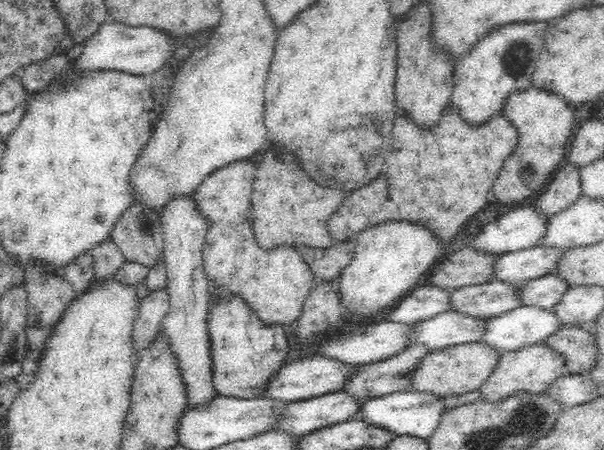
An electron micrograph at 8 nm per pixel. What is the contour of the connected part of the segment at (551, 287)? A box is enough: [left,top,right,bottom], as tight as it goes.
[522,272,572,308]

